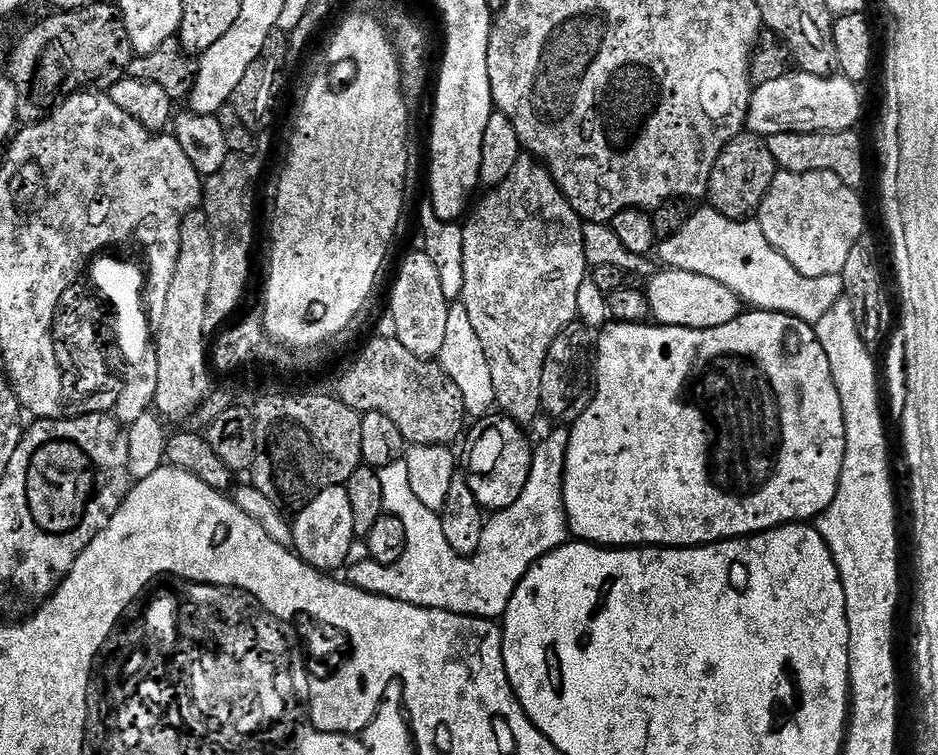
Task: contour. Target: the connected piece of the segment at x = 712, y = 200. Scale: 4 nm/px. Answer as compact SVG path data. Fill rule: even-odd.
M755 134L735 136L720 151L718 162L710 174L707 203L731 220L747 220L759 209L770 182L777 174L777 166L768 149L767 139Z

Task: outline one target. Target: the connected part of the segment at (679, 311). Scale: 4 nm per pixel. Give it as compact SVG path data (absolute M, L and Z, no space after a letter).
M677 268L660 271L657 271L647 281L648 286L646 285L651 319L655 323L694 330L710 330L714 326L726 326L726 322L734 322L734 318L740 316L742 301L738 294L734 294L734 290L730 290L730 286L714 282L714 278L690 274Z

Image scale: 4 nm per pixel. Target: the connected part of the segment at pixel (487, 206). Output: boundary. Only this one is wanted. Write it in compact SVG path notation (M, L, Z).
M521 158L501 184L485 192L484 201L471 209L472 217L470 212L462 224L464 281L458 296L466 314L470 314L482 350L486 350L494 378L495 407L517 424L529 426L542 412L540 391L546 354L554 338L577 319L578 290L590 272L584 245L585 221L570 206L551 171L532 158Z

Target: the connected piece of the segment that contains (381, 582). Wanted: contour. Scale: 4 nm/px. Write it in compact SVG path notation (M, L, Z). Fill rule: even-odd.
M556 428L532 449L530 478L522 498L514 506L492 512L484 525L484 543L473 556L460 556L442 534L439 512L430 510L410 490L410 470L403 459L379 469L382 502L387 515L396 516L406 526L406 554L396 564L371 570L371 591L414 604L418 608L437 608L459 616L478 616L482 620L503 617L506 606L522 578L543 556L560 548L569 539L568 515L564 509L564 471L569 429Z

